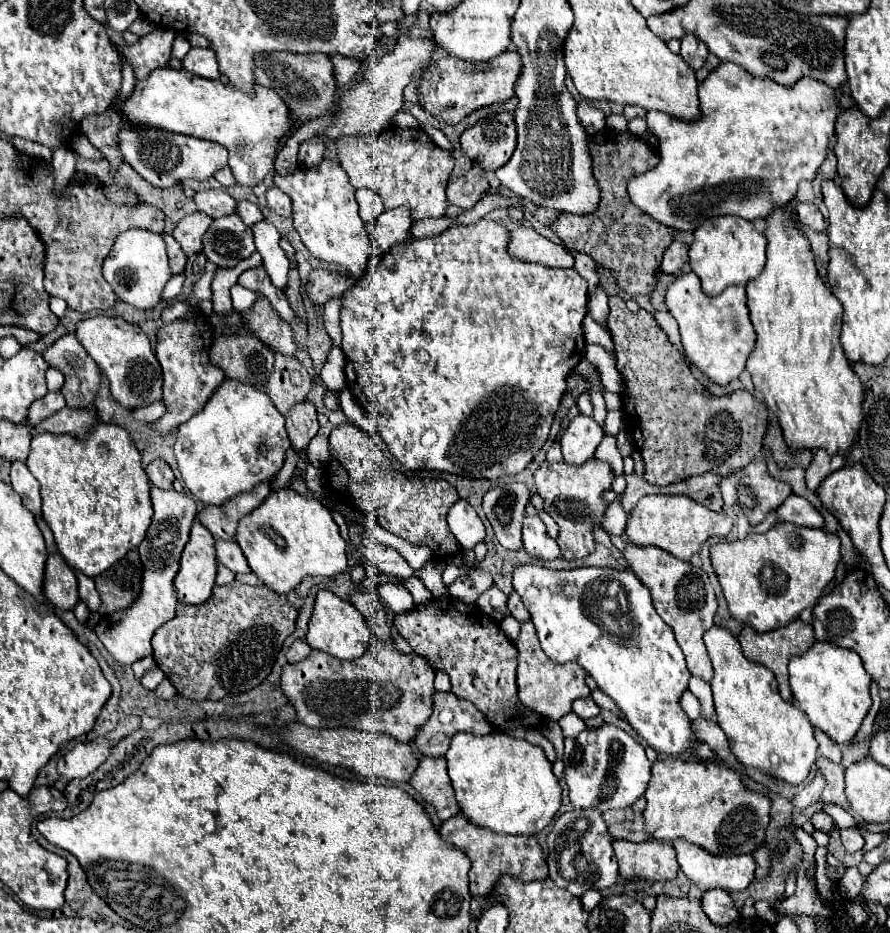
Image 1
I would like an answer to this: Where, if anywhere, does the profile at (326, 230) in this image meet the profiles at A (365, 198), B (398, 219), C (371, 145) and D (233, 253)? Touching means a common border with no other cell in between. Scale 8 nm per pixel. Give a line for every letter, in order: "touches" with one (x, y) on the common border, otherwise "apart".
A: touches (358, 211)
B: touches (369, 236)
C: touches (346, 175)
D: apart

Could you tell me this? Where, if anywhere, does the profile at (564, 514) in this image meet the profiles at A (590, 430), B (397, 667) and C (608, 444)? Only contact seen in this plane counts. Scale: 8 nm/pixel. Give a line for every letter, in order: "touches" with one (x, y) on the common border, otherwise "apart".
A: touches (577, 464)
B: apart
C: touches (606, 464)

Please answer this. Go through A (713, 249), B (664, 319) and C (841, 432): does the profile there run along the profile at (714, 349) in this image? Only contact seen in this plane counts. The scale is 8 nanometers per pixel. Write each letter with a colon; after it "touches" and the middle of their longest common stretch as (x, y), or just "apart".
A: touches (715, 294)
B: touches (678, 330)
C: touches (752, 326)

